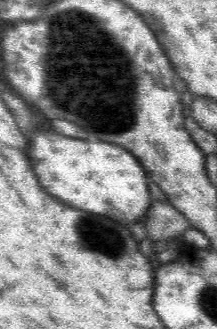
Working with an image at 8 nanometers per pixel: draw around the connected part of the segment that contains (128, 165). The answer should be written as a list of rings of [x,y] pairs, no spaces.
[[[35,131],[29,143],[29,161],[41,187],[71,207],[101,213],[124,226],[145,221],[153,198],[147,189],[150,176],[140,161],[119,145],[83,141],[47,131]]]

